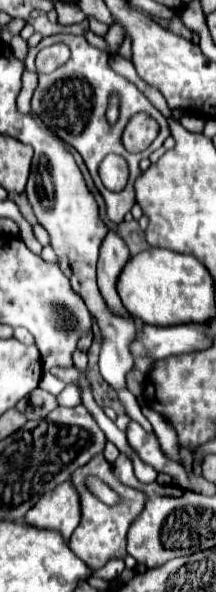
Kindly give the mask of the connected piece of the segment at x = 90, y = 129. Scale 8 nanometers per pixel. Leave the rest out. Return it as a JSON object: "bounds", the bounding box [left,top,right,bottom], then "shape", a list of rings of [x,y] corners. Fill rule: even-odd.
{"bounds":[31,35,169,223],"shape":[[[63,35],[63,42],[67,43],[70,47],[71,59],[59,67],[57,71],[45,75],[45,73],[39,73],[39,85],[35,89],[35,95],[33,95],[33,101],[31,101],[31,107],[33,107],[33,113],[37,117],[41,117],[41,121],[53,131],[57,133],[57,137],[61,137],[65,143],[69,143],[71,147],[75,147],[93,181],[95,181],[95,187],[99,189],[99,193],[103,195],[105,199],[105,207],[107,207],[107,217],[109,221],[113,223],[121,223],[125,213],[131,209],[131,205],[135,203],[135,193],[133,193],[133,181],[137,179],[137,175],[141,173],[139,169],[139,161],[149,157],[155,149],[159,149],[163,145],[163,141],[169,137],[169,127],[167,127],[167,121],[165,117],[155,109],[155,105],[131,83],[127,81],[125,77],[117,75],[109,65],[109,54],[91,46],[82,36],[70,35],[70,39],[67,39]],[[117,95],[121,99],[121,117],[115,125],[107,125],[105,121],[105,111],[107,111],[107,105],[109,105],[109,99]],[[137,113],[145,113],[149,117],[153,117],[157,123],[159,123],[159,135],[157,139],[151,143],[151,147],[143,153],[129,153],[123,149],[123,143],[121,143],[121,135],[123,135],[123,129],[125,125],[129,123],[129,119]],[[109,153],[115,153],[115,155],[121,155],[127,163],[129,163],[129,183],[123,191],[115,193],[115,191],[109,191],[109,189],[103,189],[103,183],[97,175],[97,169],[99,169],[99,163],[103,161],[105,155]]]}

